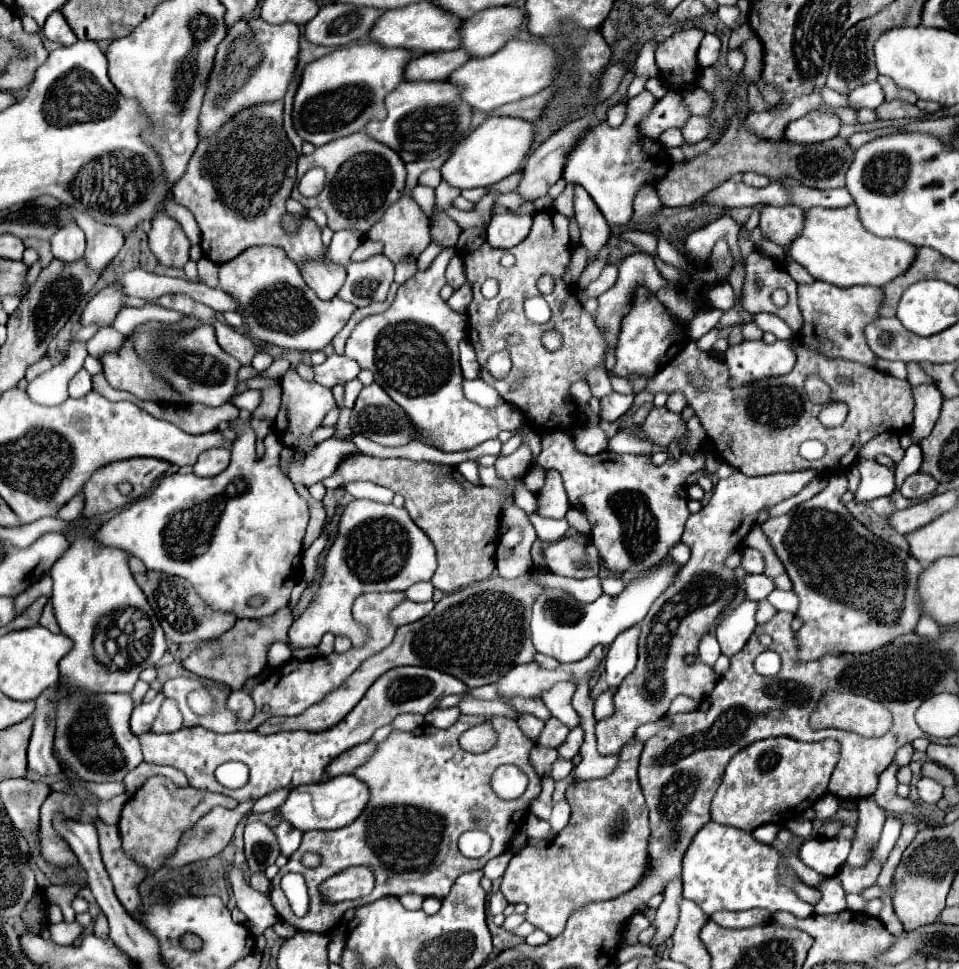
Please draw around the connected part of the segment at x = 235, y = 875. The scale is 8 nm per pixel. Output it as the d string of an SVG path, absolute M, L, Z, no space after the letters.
M241 867L229 869L229 881L233 887L233 895L237 899L237 907L247 915L247 921L253 923L251 933L261 935L267 927L273 927L279 921L277 911L271 905L271 899L259 891L255 891L247 881Z

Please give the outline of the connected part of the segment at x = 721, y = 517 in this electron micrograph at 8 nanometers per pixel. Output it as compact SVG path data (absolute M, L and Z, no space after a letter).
M811 469L763 477L735 473L721 479L713 489L711 501L687 519L681 541L689 545L691 559L681 567L673 585L653 603L647 617L639 623L641 637L637 667L627 679L623 679L615 693L613 717L597 723L597 749L601 755L619 753L627 741L633 739L635 729L663 717L677 695L703 699L713 691L717 683L715 671L699 659L693 659L691 663L683 659L685 655L697 655L699 639L711 631L717 617L729 607L739 591L735 571L725 567L725 559L743 543L755 525L759 511L797 495L815 475L817 473Z

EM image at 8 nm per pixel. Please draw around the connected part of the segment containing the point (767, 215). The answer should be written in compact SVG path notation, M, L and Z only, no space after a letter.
M763 207L759 227L763 233L787 249L803 231L805 213L799 207Z

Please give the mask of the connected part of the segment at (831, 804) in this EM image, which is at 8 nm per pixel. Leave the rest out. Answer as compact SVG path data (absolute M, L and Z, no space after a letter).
M827 793L825 796L813 806L816 810L816 819L823 821L831 819L839 809L839 799L836 796L831 793Z

